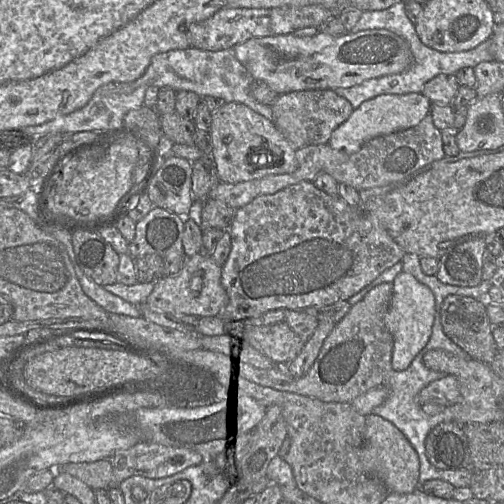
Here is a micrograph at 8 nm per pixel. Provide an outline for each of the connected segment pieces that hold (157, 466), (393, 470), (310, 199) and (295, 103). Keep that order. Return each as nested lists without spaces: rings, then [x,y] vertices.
[[[139,442],[107,459],[113,469],[108,489],[117,488],[123,480],[133,475],[162,478],[202,463],[202,456],[194,450],[155,442]]]
[[[366,416],[361,461],[366,473],[380,480],[390,492],[408,494],[419,487],[420,464],[415,449],[402,432],[380,416]]]
[[[302,181],[274,194],[254,198],[236,209],[228,231],[231,250],[221,272],[221,284],[228,299],[217,314],[221,321],[251,322],[272,310],[305,310],[347,301],[385,270],[401,262],[406,254],[360,207],[350,207],[337,196],[319,190],[311,181]]]
[[[305,90],[279,95],[271,104],[272,122],[294,149],[327,144],[331,133],[345,122],[353,107],[333,90]]]

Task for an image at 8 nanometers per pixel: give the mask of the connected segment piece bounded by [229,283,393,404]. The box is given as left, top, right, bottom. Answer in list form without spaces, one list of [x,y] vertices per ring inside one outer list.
[[[383,283],[372,288],[362,300],[351,306],[324,340],[317,358],[302,377],[294,377],[286,365],[269,369],[252,368],[229,363],[229,371],[236,377],[261,387],[289,391],[322,402],[348,403],[356,397],[384,383],[392,369],[393,338],[385,325],[385,315],[393,296],[393,284]]]

